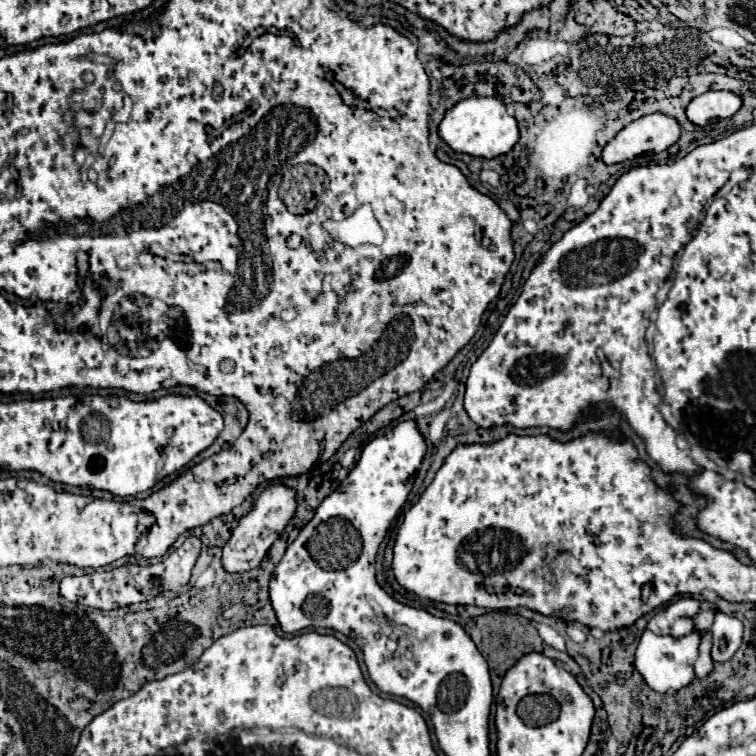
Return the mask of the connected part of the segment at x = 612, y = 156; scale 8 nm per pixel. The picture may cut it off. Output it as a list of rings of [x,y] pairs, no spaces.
[[[661,112],[643,116],[625,126],[605,148],[603,162],[619,164],[639,154],[659,154],[673,146],[681,134],[681,126],[675,118]]]

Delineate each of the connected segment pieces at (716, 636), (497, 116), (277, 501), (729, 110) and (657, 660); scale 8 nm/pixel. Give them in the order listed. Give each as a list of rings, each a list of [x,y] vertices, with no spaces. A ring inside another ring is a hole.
[[[723,612],[715,614],[713,622],[713,650],[711,656],[715,662],[727,662],[741,646],[743,624]]]
[[[465,98],[457,102],[453,108],[447,110],[437,132],[439,138],[445,144],[449,144],[455,152],[469,154],[475,158],[485,158],[485,160],[507,154],[519,140],[517,122],[513,116],[507,114],[499,98]]]
[[[267,486],[261,496],[255,500],[253,508],[239,520],[235,534],[229,538],[222,550],[221,562],[227,572],[247,572],[261,564],[267,556],[265,552],[281,536],[285,526],[293,520],[297,510],[297,490],[289,486]]]
[[[711,90],[693,98],[685,110],[689,122],[695,126],[707,126],[717,120],[731,118],[741,108],[741,98],[733,92]]]
[[[645,630],[635,650],[635,668],[637,672],[641,672],[647,686],[653,688],[655,692],[659,694],[677,692],[695,680],[693,664],[697,660],[697,646],[699,646],[697,634],[689,634],[675,640],[671,636],[657,636],[651,630]]]

